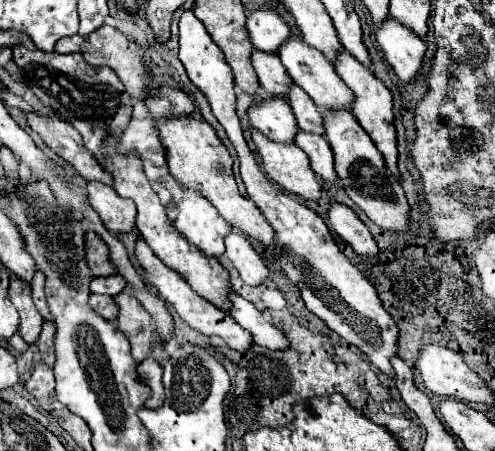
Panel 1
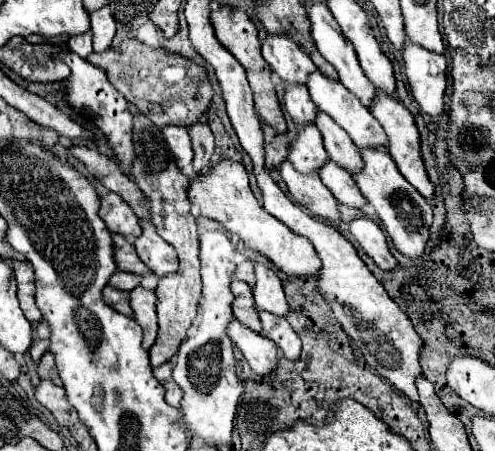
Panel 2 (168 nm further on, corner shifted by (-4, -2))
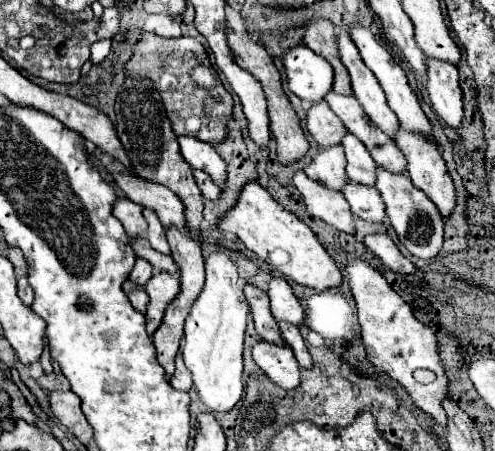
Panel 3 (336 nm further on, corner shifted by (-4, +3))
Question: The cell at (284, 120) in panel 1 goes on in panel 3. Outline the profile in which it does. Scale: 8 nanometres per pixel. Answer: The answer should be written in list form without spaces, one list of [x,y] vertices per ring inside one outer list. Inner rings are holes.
[[[328,146],[320,148],[318,154],[312,158],[312,162],[304,168],[306,176],[332,188],[340,190],[346,182],[344,172],[344,150],[340,146]]]

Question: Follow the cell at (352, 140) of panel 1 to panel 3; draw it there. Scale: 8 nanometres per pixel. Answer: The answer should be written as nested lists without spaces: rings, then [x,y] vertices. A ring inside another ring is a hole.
[[[382,166],[376,168],[376,190],[380,192],[384,204],[386,204],[386,216],[392,224],[392,228],[398,234],[400,244],[416,258],[434,258],[442,248],[442,236],[444,236],[444,218],[440,216],[438,208],[432,204],[424,192],[420,192],[404,172],[388,172]]]

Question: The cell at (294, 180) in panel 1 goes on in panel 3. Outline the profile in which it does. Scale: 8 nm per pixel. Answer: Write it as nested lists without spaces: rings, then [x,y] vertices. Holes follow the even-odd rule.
[[[298,170],[294,174],[292,184],[302,194],[302,200],[306,204],[306,212],[312,218],[320,218],[326,224],[330,224],[346,234],[354,234],[352,212],[348,208],[348,202],[342,196],[342,192],[330,190],[324,184],[310,180],[302,170]]]

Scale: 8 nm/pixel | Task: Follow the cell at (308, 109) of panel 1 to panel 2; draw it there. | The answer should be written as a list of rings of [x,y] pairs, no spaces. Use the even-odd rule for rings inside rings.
[[[318,111],[316,127],[320,129],[320,133],[324,137],[324,147],[326,147],[328,155],[330,155],[330,159],[336,165],[340,165],[342,169],[350,171],[350,173],[360,173],[360,169],[364,167],[362,161],[360,161],[360,151],[352,143],[352,139],[348,137],[348,133],[340,125],[336,125],[322,111]]]

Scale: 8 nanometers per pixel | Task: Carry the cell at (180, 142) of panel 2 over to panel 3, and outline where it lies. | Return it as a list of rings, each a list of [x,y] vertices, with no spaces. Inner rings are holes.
[[[178,136],[178,144],[180,144],[180,152],[184,156],[184,160],[192,166],[192,168],[200,168],[204,172],[208,172],[212,176],[212,180],[222,188],[224,180],[226,180],[226,164],[224,160],[216,154],[214,146],[202,140],[196,140],[192,136]]]

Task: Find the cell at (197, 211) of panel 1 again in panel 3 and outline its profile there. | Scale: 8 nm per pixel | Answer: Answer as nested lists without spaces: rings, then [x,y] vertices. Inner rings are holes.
[[[216,250],[206,258],[206,284],[194,302],[184,326],[184,364],[192,372],[194,388],[202,404],[212,414],[230,412],[242,396],[242,348],[248,318],[248,302],[242,294],[236,262],[224,252]]]

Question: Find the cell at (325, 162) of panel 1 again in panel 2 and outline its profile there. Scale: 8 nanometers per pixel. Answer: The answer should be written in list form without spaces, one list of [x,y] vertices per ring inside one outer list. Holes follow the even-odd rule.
[[[328,161],[322,167],[320,179],[334,193],[334,197],[342,205],[348,205],[348,207],[354,207],[354,209],[362,209],[366,205],[366,199],[360,193],[360,189],[358,189],[356,181],[352,179],[352,175],[346,169],[338,167],[334,161]]]

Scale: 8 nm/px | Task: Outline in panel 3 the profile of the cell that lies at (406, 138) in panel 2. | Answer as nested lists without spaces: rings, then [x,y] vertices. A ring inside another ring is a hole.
[[[398,128],[396,136],[394,136],[394,142],[396,142],[396,146],[402,150],[402,154],[406,156],[406,162],[408,162],[406,172],[408,172],[412,184],[414,184],[416,188],[420,188],[420,190],[438,206],[438,210],[440,210],[440,214],[442,214],[444,218],[450,216],[450,212],[452,212],[452,208],[454,208],[454,202],[456,202],[454,184],[452,184],[452,178],[450,178],[448,172],[446,172],[446,164],[444,164],[444,160],[442,160],[442,154],[440,154],[438,146],[436,146],[432,140],[428,140],[424,134],[406,132],[406,130],[402,130],[402,128]]]

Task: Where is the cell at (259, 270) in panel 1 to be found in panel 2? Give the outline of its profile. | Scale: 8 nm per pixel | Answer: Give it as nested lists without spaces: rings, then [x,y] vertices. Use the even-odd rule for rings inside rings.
[[[256,263],[254,269],[256,269],[256,287],[254,287],[256,307],[262,311],[268,311],[272,315],[286,317],[290,307],[286,303],[286,295],[282,291],[280,279],[276,277],[276,273],[272,269],[268,269],[262,263]]]

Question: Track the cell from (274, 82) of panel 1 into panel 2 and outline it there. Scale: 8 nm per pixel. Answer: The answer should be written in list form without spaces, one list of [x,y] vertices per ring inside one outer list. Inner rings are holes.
[[[286,83],[284,105],[286,105],[286,111],[292,115],[292,119],[298,125],[308,125],[308,123],[314,123],[316,121],[318,107],[310,99],[310,93],[308,93],[306,87]]]

